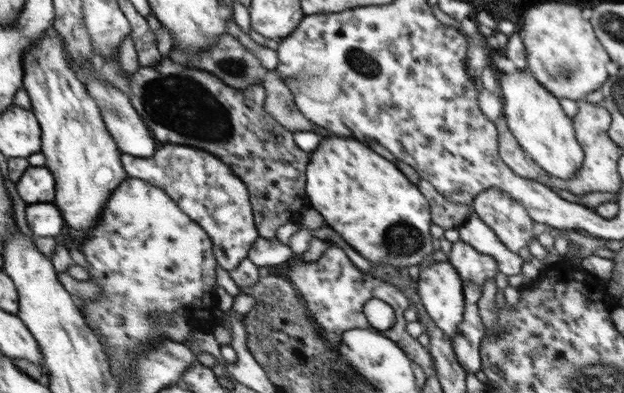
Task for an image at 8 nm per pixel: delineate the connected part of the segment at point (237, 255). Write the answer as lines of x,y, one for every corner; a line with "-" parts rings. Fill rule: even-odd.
161,143
153,157
121,154
128,177
137,177
161,188
183,209
183,213
203,228
212,241
213,254
219,266
235,269
247,258
249,248
258,234
249,190
226,163
205,150
191,146

